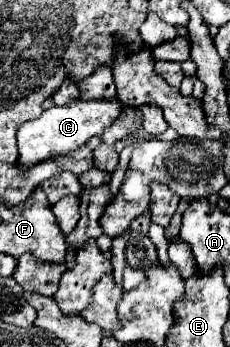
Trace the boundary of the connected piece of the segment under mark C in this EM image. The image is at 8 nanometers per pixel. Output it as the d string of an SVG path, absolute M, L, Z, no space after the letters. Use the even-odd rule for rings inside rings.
M75 100L67 106L53 106L41 114L37 120L25 122L17 130L17 142L19 142L19 170L29 170L43 160L47 160L53 152L71 152L81 148L89 138L101 136L107 126L113 124L113 120L121 114L119 102L111 100Z

